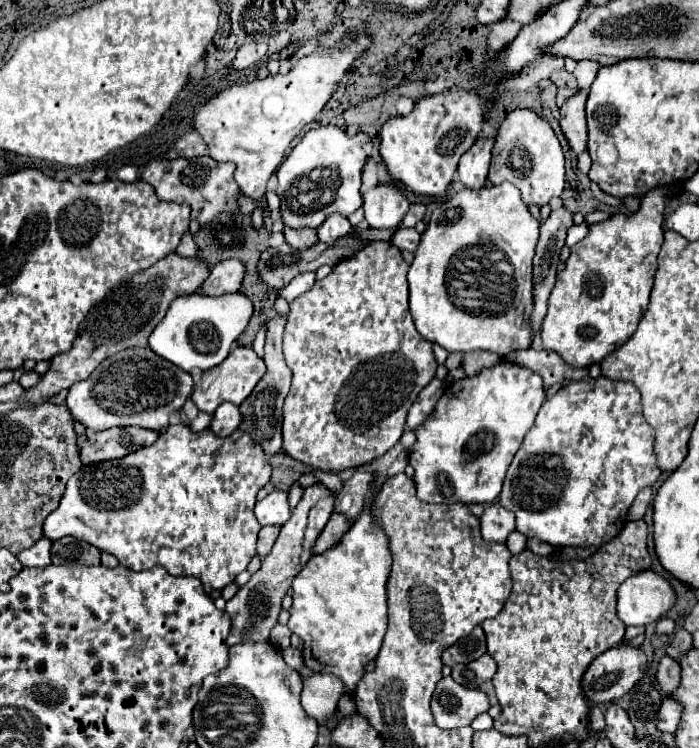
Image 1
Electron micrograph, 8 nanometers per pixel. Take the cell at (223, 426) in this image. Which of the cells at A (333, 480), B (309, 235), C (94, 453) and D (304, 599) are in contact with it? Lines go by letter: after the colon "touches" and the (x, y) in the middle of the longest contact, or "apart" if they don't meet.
A: apart
B: apart
C: apart
D: apart

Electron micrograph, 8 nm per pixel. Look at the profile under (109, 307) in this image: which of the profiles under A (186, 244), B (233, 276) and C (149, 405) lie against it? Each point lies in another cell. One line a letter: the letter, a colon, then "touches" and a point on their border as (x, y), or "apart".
A: touches (185, 257)
B: touches (204, 279)
C: touches (103, 360)

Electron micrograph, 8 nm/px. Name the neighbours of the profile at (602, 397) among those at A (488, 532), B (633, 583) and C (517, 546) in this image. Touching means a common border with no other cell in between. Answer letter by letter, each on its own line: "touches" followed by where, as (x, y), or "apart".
A: touches (511, 511)
B: apart
C: touches (521, 533)

